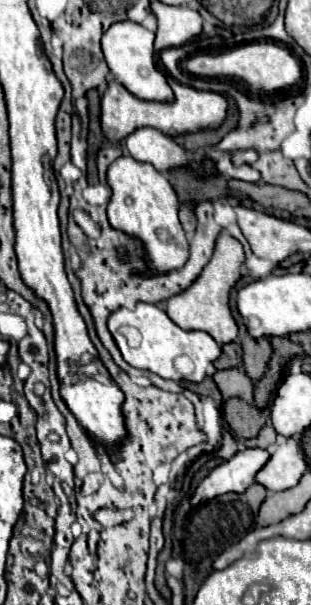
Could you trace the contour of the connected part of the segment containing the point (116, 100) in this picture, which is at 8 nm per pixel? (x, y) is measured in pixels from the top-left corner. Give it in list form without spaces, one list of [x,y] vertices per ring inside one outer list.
[[[168,77],[168,83],[175,92],[175,102],[145,102],[127,92],[119,82],[109,82],[109,88],[101,100],[101,126],[111,142],[123,142],[137,128],[157,128],[167,136],[177,138],[179,134],[189,134],[205,128],[219,128],[227,116],[227,100],[217,92],[203,92],[179,83]]]

